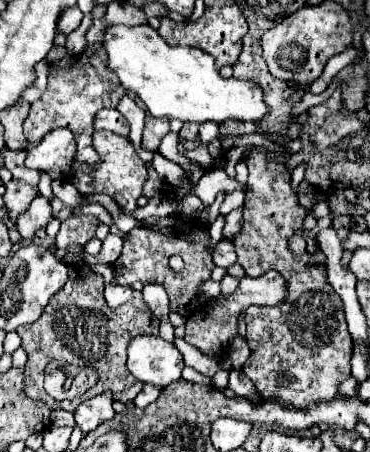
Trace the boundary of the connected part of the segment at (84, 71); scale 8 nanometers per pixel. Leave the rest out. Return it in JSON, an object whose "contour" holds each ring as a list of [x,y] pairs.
{"contour":[[[103,48],[95,50],[93,56],[79,54],[79,56],[63,56],[61,60],[55,60],[49,64],[49,80],[47,90],[41,94],[37,102],[31,104],[29,116],[23,122],[23,132],[27,140],[43,138],[47,132],[55,128],[69,128],[77,140],[77,160],[95,164],[99,160],[91,136],[93,136],[93,118],[101,108],[115,108],[119,100],[125,94],[125,88],[119,84],[119,78],[115,72],[107,66],[107,52]]]}

